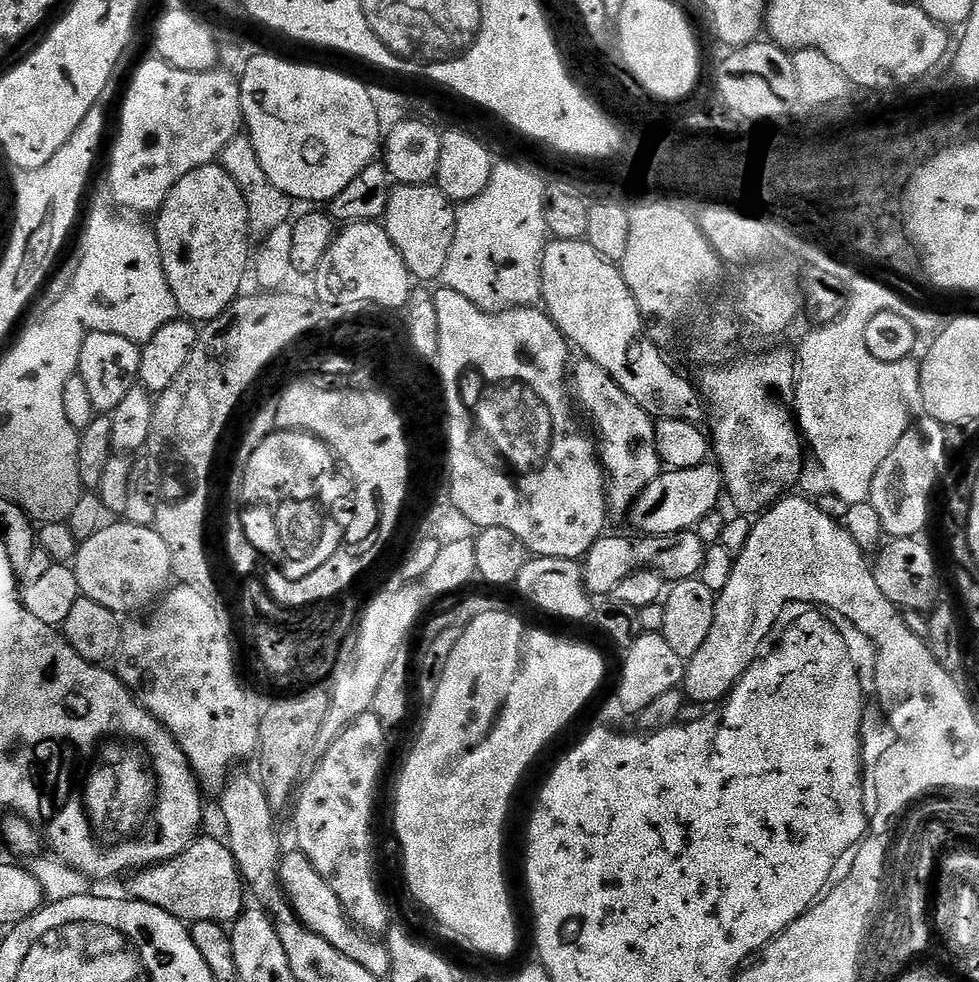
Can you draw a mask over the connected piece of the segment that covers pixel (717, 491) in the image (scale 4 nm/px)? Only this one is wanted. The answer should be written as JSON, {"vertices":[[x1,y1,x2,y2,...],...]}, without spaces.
{"vertices":[[715,463,694,466,690,470,677,468,664,470,658,478,654,478,654,482,650,482,650,486,646,486,646,490,640,492,640,496,632,506,630,519,636,523,636,528,640,531,637,533,644,536,673,536,679,532,690,532,695,529,698,522,702,522,702,518,706,518,706,514,717,511,721,507,720,499,723,501,725,496,724,475]]}

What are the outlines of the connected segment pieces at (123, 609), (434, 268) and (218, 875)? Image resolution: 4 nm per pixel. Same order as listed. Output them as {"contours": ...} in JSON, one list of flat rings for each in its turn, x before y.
{"contours":[[[114,522,102,531,91,533,81,543,74,567,81,595,85,599,94,600,99,605,106,606,119,616,138,612,150,605,156,598,161,599,171,587,174,578,172,552,159,529,151,525,131,522,125,522,125,524]],[[402,184,392,189,388,212,382,221,390,234,390,242,398,246,408,271,417,281,439,281,444,275,450,246,454,246,457,205,438,186,432,184]],[[207,834,194,840,180,856,154,864,150,868,141,868,131,873,127,880,127,895,131,899,158,906,192,924,213,920,228,926,244,913,246,907,246,885,240,877,236,856,223,839,215,840]]]}

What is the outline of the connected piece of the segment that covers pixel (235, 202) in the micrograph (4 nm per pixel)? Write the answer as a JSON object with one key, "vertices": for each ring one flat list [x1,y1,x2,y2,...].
{"vertices":[[219,163,207,164,188,174,170,192,155,220,154,231,160,243,164,269,172,286,172,292,176,295,176,305,179,311,193,322,219,321,221,319,219,316,228,307,231,309,237,303,241,295,239,294,240,287,244,284,244,275,250,272,250,256,248,260,250,211,249,197,246,192,233,178,227,167]]}

